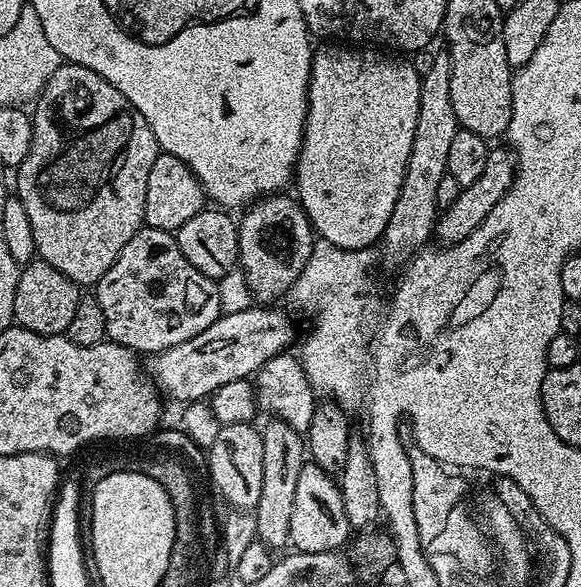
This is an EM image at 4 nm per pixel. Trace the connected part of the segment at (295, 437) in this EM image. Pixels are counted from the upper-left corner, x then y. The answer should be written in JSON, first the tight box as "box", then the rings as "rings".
{"box":[253,419,306,552],"rings":[[[273,419],[269,430],[263,431],[264,444],[264,481],[260,483],[260,500],[253,512],[256,518],[257,541],[263,542],[271,552],[278,552],[281,546],[289,547],[292,528],[292,503],[296,500],[296,479],[306,463],[306,442],[282,419]]]}

